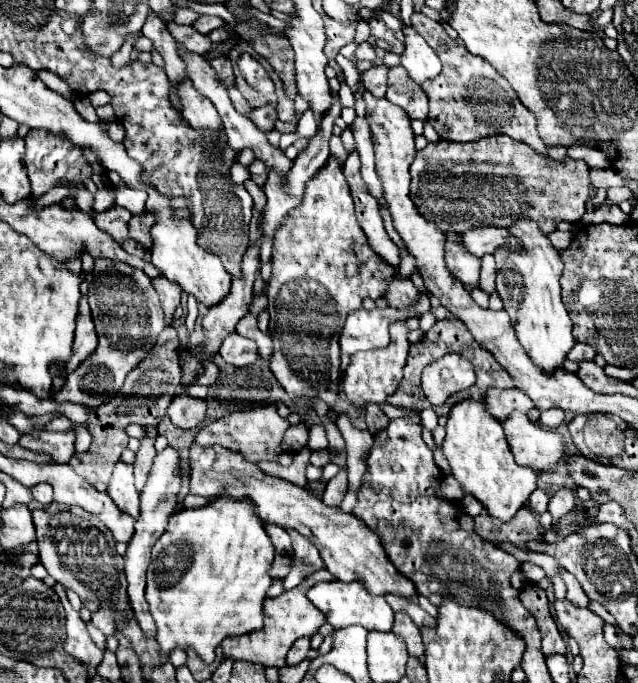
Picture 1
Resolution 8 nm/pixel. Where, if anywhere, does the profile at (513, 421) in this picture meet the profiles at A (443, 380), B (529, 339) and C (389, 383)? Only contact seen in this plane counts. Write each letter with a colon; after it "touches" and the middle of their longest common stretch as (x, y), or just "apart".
A: apart
B: apart
C: apart

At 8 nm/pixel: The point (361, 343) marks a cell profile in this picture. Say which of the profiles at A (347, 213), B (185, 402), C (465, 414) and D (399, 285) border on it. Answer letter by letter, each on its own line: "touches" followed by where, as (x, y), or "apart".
A: touches (343, 328)
B: apart
C: apart
D: touches (406, 307)

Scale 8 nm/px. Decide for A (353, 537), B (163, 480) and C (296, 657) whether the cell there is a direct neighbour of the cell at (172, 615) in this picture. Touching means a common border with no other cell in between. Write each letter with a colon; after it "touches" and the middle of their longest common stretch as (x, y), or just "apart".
A: touches (241, 500)
B: touches (149, 611)
C: apart

